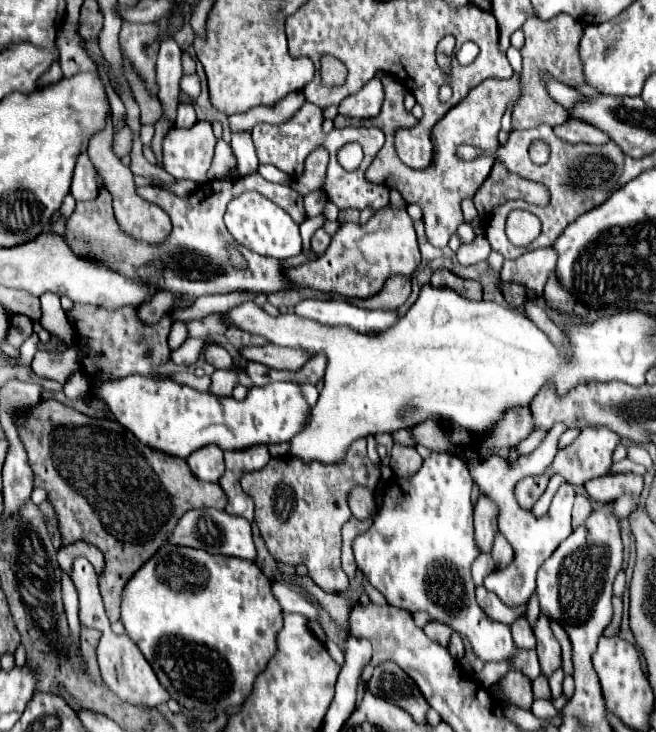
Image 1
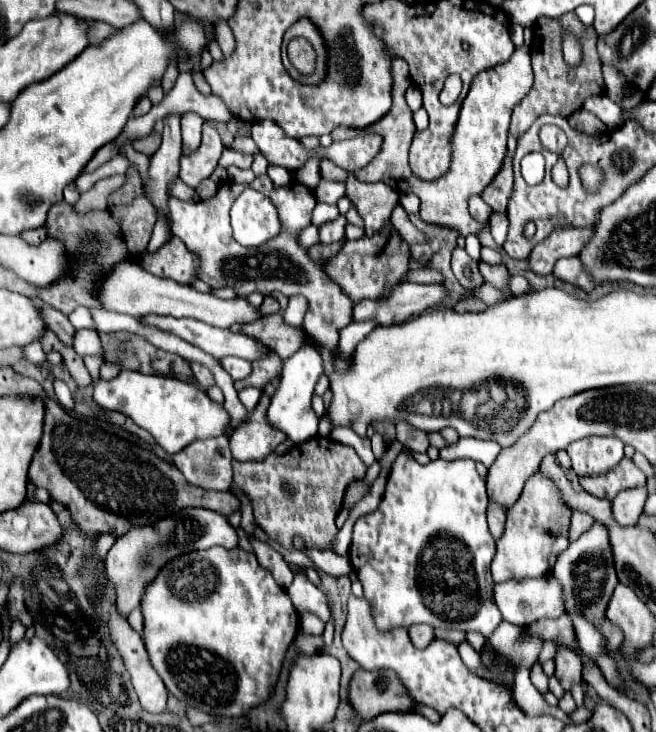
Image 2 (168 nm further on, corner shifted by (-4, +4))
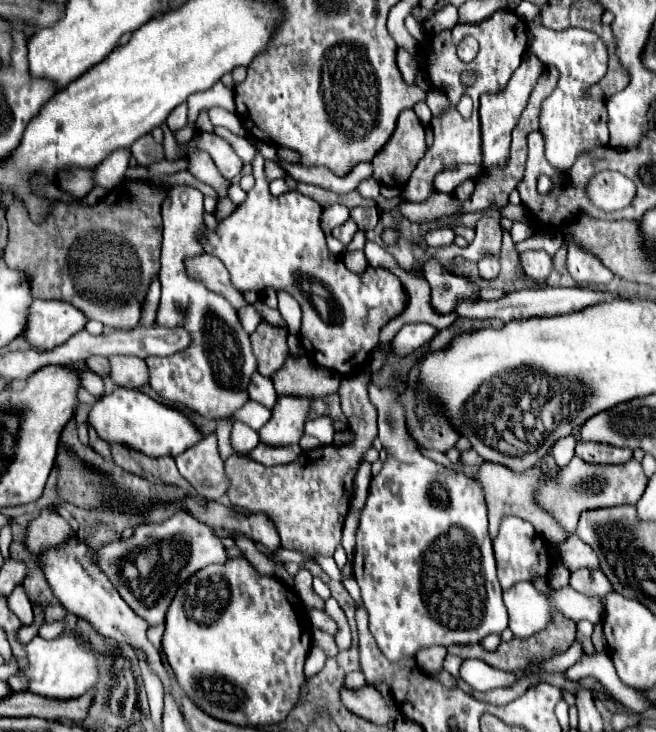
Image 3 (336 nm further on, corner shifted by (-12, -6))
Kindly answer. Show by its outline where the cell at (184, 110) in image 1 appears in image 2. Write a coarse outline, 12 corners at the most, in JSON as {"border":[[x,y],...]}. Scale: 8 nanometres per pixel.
{"border":[[194,112],[182,114],[182,150],[200,144],[204,120]]}

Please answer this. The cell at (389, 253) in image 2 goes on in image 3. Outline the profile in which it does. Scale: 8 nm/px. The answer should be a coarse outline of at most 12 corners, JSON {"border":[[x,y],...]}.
{"border":[[348,252],[344,264],[350,272],[368,268],[364,252]]}

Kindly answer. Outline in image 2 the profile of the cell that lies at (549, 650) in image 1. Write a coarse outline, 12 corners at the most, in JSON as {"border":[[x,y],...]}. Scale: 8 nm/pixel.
{"border":[[558,646],[554,676],[564,690],[580,682],[582,662],[570,648]]}

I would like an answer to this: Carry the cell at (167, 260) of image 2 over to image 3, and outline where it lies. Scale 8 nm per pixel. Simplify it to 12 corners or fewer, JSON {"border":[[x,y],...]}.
{"border":[[204,254],[188,260],[188,274],[204,280],[234,308],[246,306],[226,266]]}

